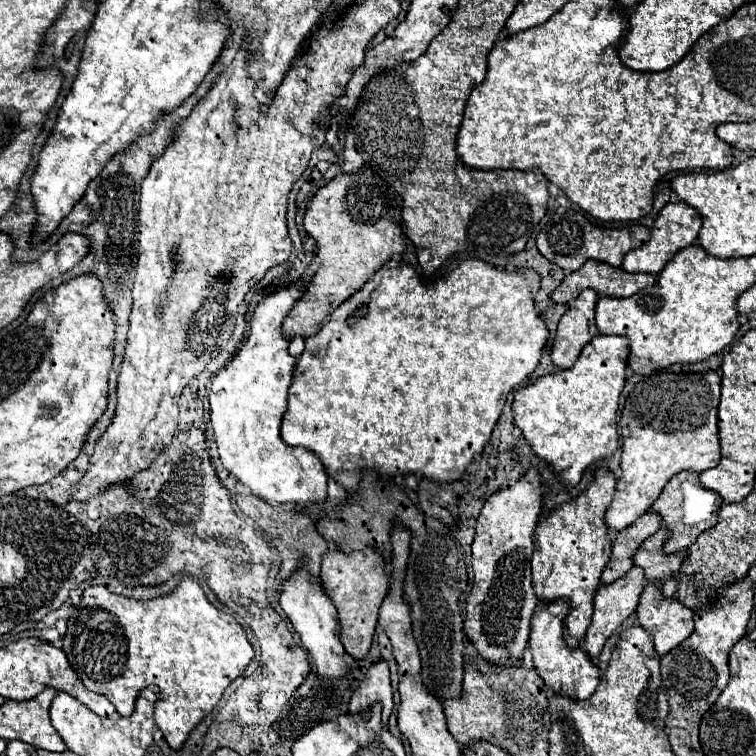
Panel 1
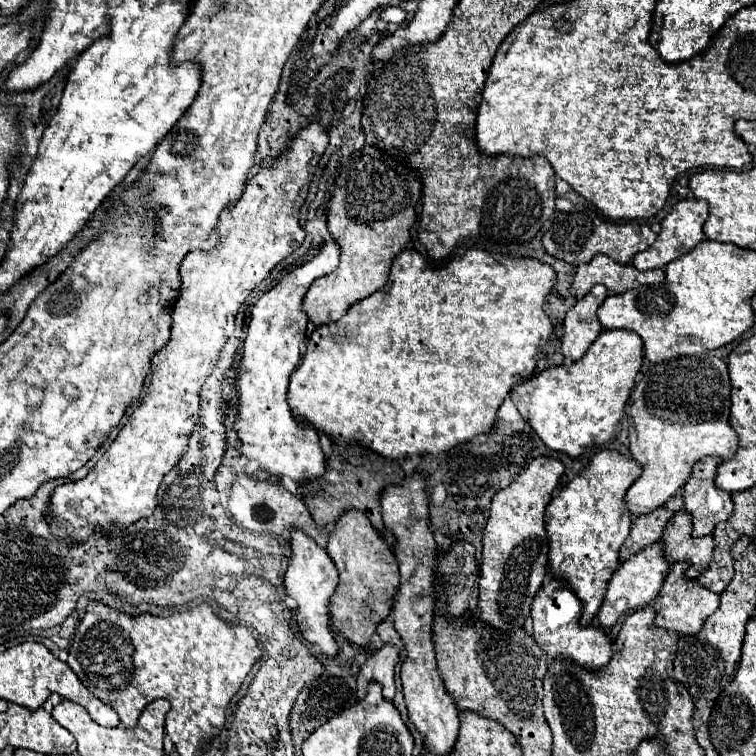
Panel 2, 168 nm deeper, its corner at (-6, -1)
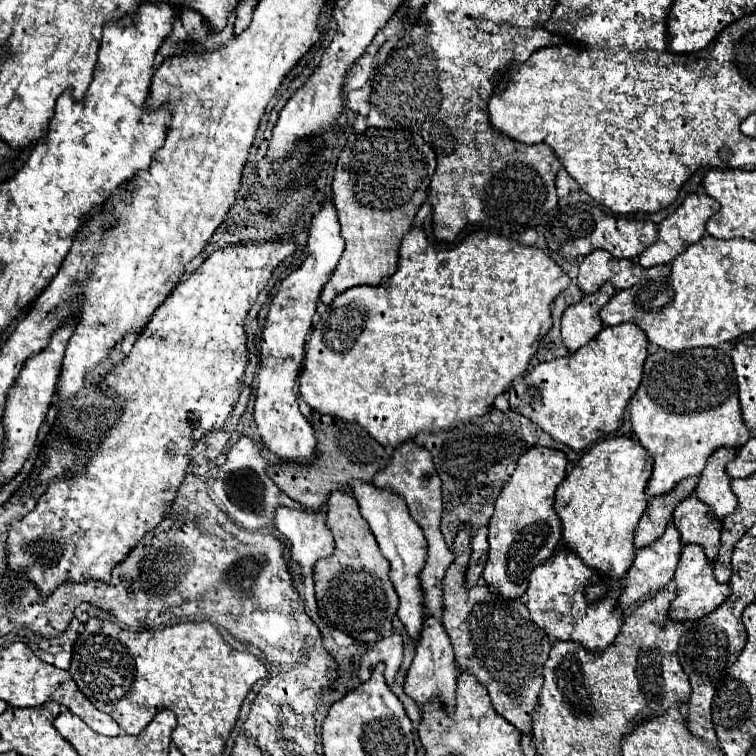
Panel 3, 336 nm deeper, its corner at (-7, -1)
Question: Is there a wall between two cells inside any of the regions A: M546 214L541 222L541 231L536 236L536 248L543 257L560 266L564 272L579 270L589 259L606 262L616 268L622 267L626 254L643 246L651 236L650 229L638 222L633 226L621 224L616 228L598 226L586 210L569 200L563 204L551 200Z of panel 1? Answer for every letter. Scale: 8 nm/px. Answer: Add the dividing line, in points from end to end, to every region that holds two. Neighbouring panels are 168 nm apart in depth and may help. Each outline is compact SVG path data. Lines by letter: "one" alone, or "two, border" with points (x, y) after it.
A: one

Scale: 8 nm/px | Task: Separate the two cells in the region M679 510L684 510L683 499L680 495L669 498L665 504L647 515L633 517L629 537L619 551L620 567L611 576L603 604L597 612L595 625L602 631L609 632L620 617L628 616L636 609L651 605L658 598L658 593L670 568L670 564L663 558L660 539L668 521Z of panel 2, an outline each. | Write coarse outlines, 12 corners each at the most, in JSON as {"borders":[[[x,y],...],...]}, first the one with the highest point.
{"borders":[[[680,495],[647,515],[633,517],[619,551],[620,564],[660,542],[679,510]],[[660,542],[620,564],[595,625],[651,605],[670,564]]]}

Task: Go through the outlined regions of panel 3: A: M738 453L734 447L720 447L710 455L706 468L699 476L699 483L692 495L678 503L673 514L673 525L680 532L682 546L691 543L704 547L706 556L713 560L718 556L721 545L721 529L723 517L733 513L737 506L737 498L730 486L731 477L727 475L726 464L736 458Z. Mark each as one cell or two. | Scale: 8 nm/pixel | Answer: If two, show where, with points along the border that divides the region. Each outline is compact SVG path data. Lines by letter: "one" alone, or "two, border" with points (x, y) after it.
A: two, border (694, 492), (711, 508), (714, 515), (721, 520)

